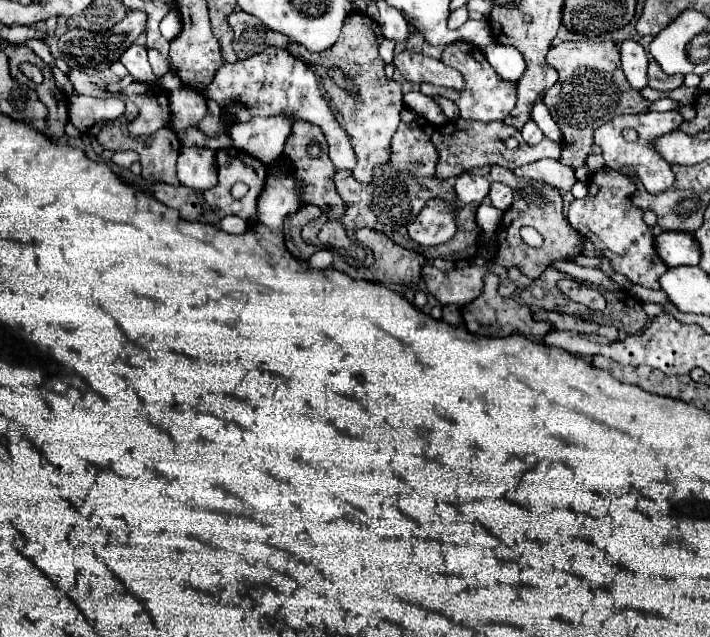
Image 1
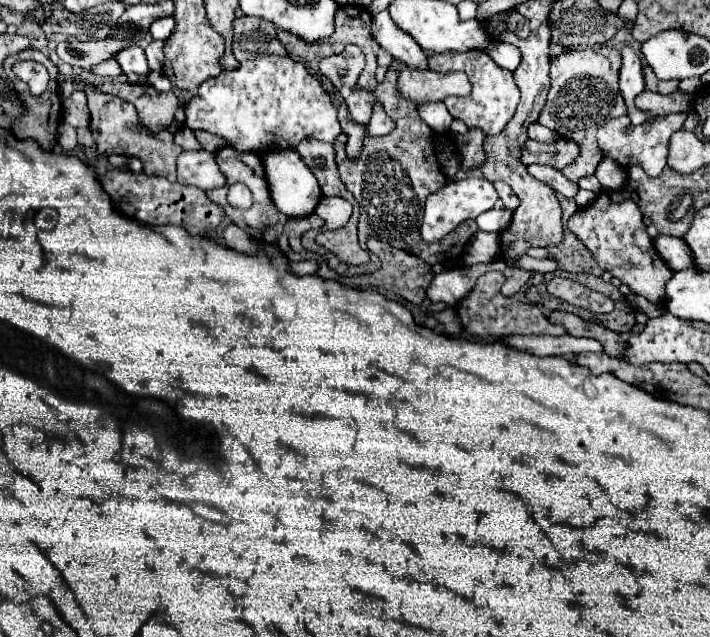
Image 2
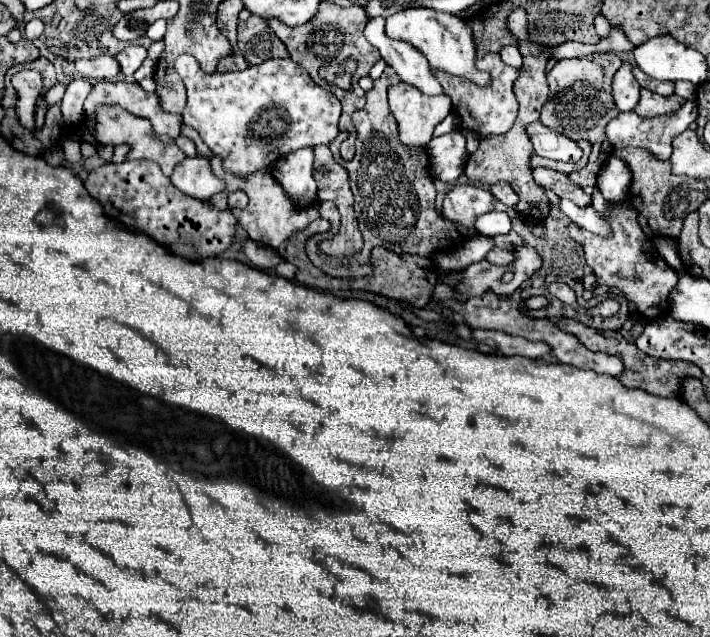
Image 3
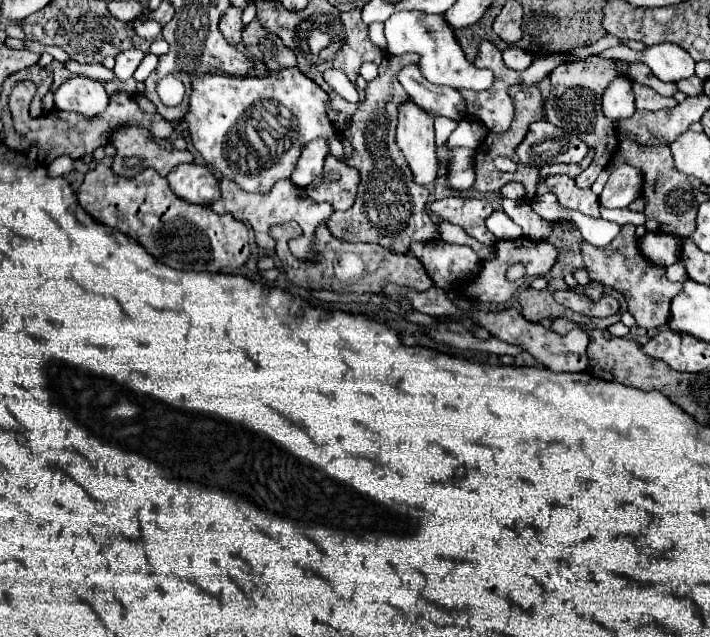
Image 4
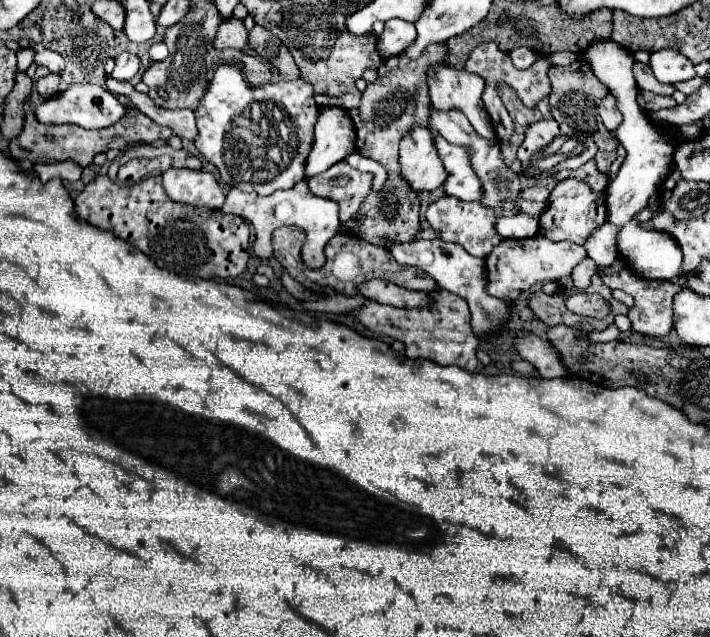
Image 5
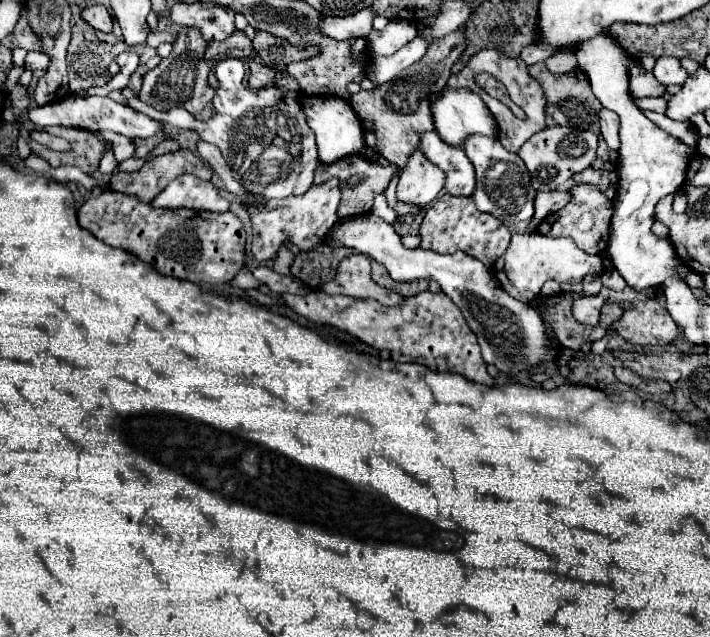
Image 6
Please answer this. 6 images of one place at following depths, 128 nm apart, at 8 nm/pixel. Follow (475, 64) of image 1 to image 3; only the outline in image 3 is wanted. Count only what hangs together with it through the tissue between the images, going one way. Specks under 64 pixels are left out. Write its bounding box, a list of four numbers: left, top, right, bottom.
[434,54,518,136]

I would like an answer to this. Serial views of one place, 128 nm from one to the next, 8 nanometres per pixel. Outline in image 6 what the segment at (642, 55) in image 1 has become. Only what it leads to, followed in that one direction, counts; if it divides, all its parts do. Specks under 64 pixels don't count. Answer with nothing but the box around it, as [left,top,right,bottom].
[600,108,620,150]

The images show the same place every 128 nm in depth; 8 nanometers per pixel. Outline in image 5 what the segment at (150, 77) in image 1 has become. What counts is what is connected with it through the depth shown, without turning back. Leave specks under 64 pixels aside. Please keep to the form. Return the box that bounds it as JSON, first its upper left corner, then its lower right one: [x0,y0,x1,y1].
[112,52,140,80]

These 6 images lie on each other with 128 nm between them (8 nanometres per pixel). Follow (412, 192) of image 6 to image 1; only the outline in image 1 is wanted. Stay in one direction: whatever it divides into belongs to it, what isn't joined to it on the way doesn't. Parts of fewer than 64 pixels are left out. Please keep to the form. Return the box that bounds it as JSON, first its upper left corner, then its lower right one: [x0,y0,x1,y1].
[394,52,464,90]

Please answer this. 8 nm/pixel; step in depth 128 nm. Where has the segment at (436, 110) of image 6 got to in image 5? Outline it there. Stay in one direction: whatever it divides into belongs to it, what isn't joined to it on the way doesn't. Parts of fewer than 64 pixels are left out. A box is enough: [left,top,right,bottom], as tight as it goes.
[428,64,496,138]

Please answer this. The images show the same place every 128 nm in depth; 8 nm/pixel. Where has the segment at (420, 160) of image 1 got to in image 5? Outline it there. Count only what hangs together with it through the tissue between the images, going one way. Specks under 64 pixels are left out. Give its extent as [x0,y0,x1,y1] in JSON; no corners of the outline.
[350,44,446,244]

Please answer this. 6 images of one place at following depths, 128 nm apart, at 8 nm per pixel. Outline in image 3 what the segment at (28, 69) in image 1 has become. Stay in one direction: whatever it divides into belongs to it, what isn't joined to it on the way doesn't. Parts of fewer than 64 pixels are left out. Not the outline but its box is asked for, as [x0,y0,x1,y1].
[12,70,42,130]

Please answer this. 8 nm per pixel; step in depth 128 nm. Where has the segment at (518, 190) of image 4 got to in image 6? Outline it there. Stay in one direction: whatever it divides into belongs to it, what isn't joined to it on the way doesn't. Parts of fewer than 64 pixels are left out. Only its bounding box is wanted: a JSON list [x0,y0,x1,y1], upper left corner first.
[536,192,572,222]

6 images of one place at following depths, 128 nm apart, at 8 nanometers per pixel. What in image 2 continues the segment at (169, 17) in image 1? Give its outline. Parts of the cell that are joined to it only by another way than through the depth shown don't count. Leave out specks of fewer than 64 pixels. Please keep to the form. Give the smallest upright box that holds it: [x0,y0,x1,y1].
[150,18,174,40]

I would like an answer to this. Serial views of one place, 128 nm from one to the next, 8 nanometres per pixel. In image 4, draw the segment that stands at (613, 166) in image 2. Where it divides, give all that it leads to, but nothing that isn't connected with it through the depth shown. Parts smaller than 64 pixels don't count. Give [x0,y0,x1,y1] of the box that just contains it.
[600,164,642,208]

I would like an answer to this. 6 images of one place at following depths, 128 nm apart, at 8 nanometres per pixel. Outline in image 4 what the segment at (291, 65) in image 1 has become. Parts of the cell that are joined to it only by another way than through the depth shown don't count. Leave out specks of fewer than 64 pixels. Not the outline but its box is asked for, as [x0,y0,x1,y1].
[186,68,345,192]

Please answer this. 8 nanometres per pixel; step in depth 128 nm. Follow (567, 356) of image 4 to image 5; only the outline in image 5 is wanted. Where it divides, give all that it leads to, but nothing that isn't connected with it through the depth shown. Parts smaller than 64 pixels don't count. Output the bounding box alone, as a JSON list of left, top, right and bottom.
[516,334,568,380]

